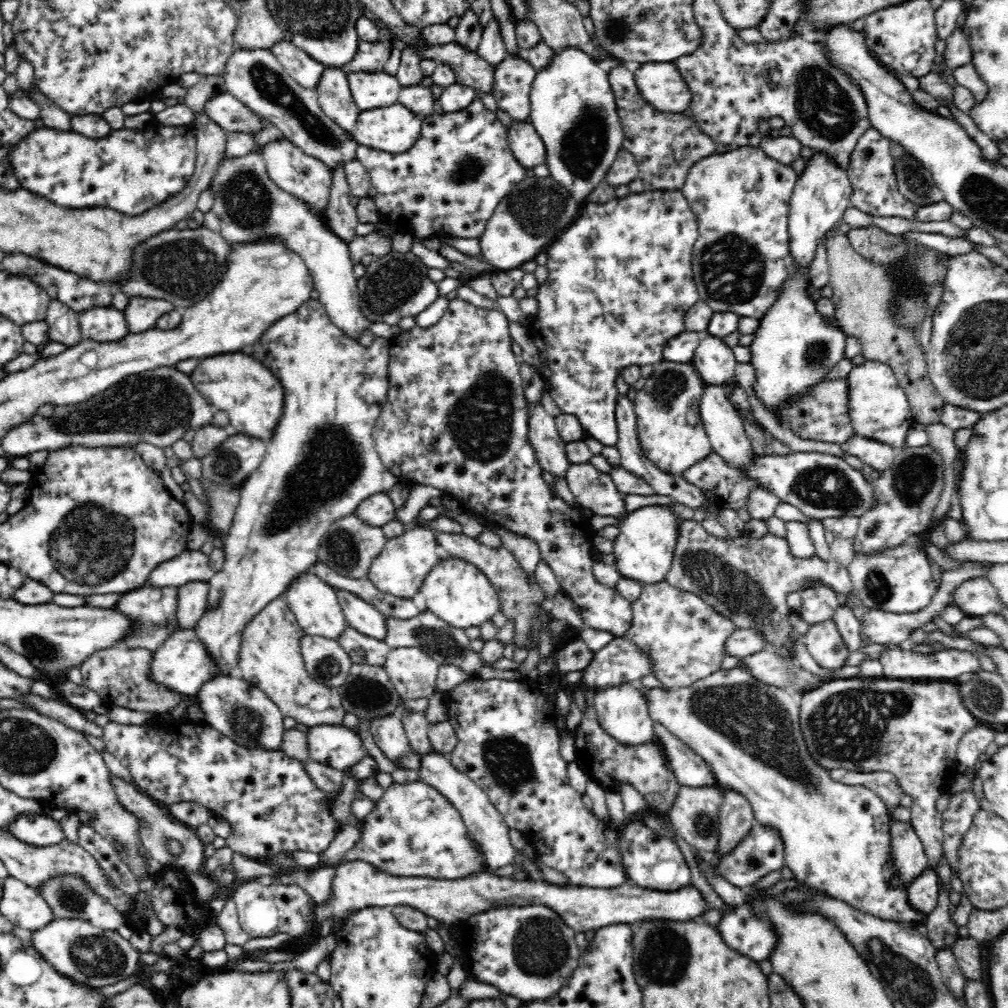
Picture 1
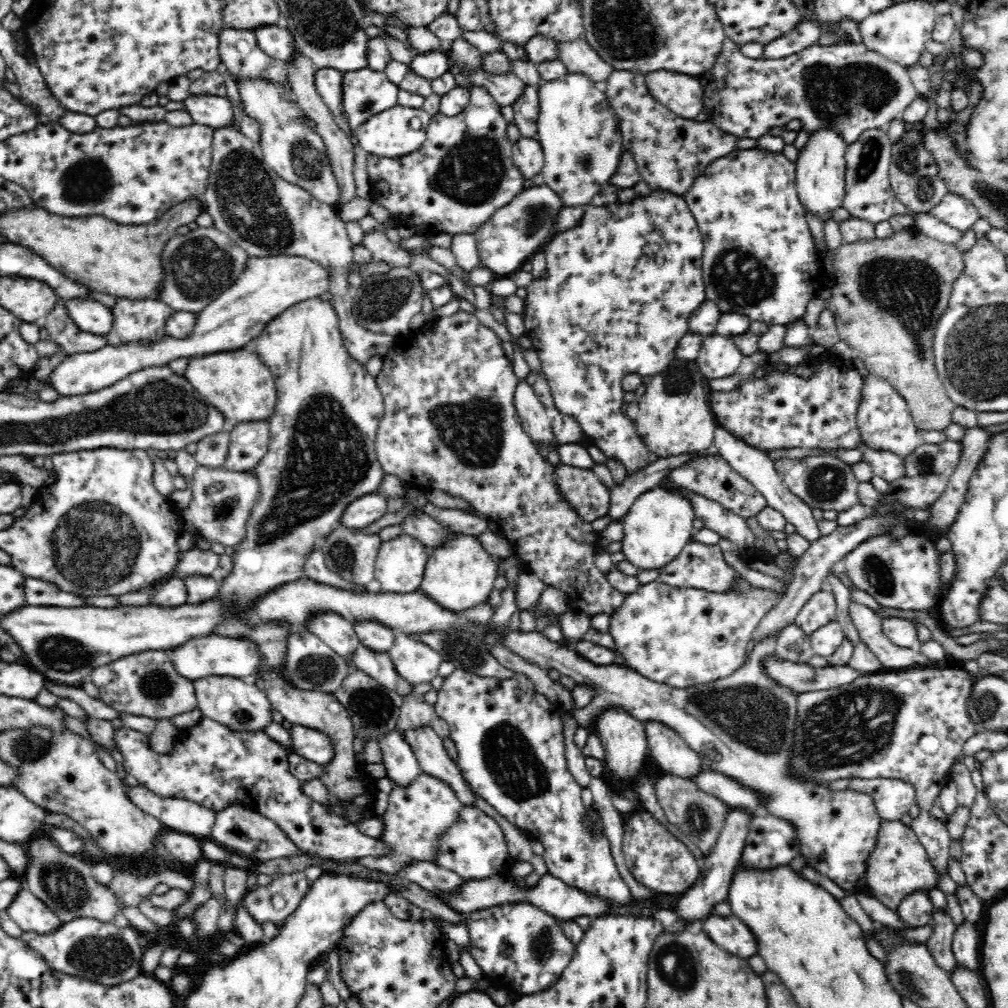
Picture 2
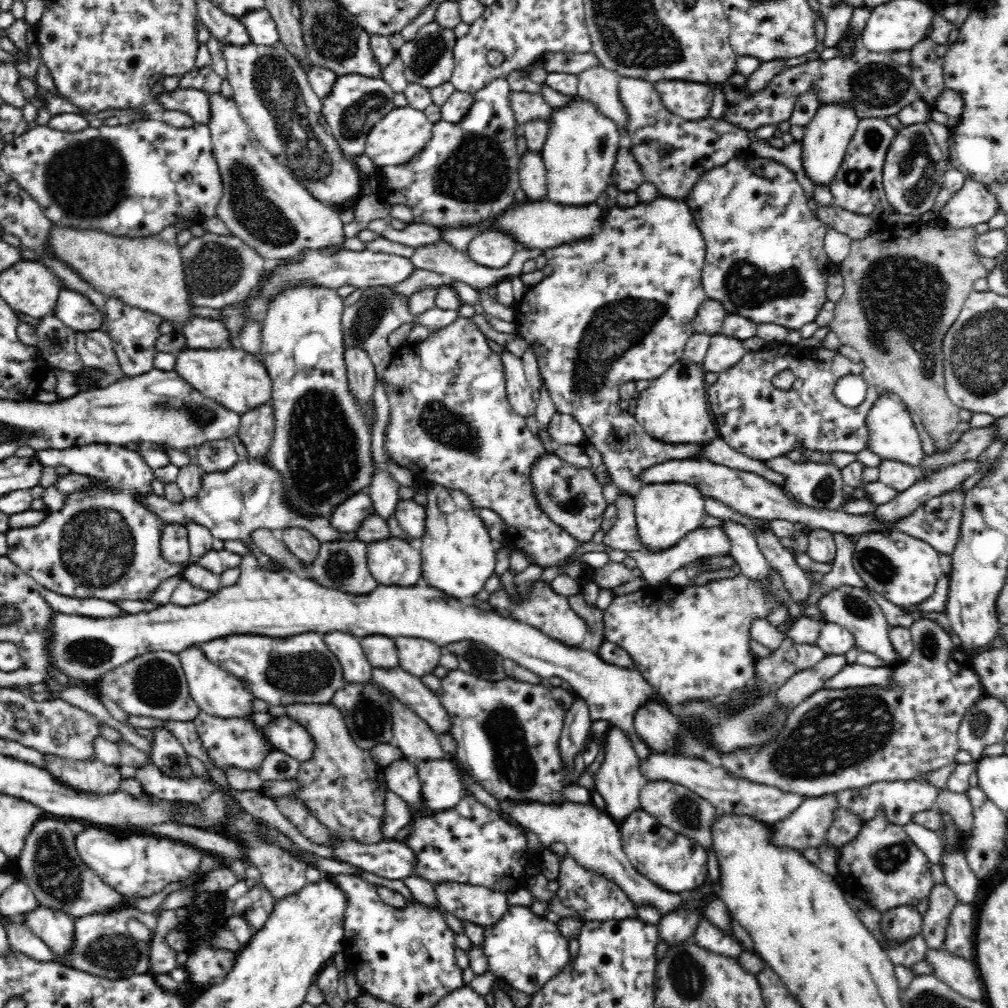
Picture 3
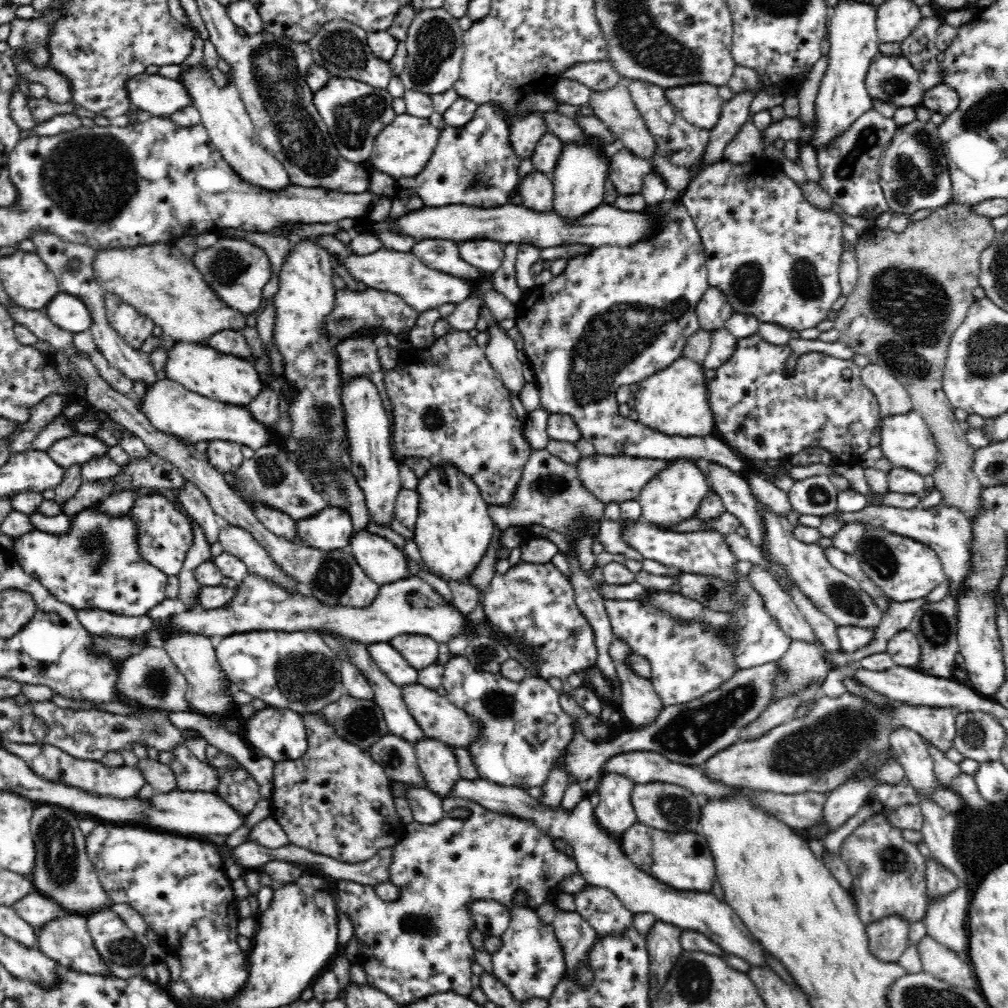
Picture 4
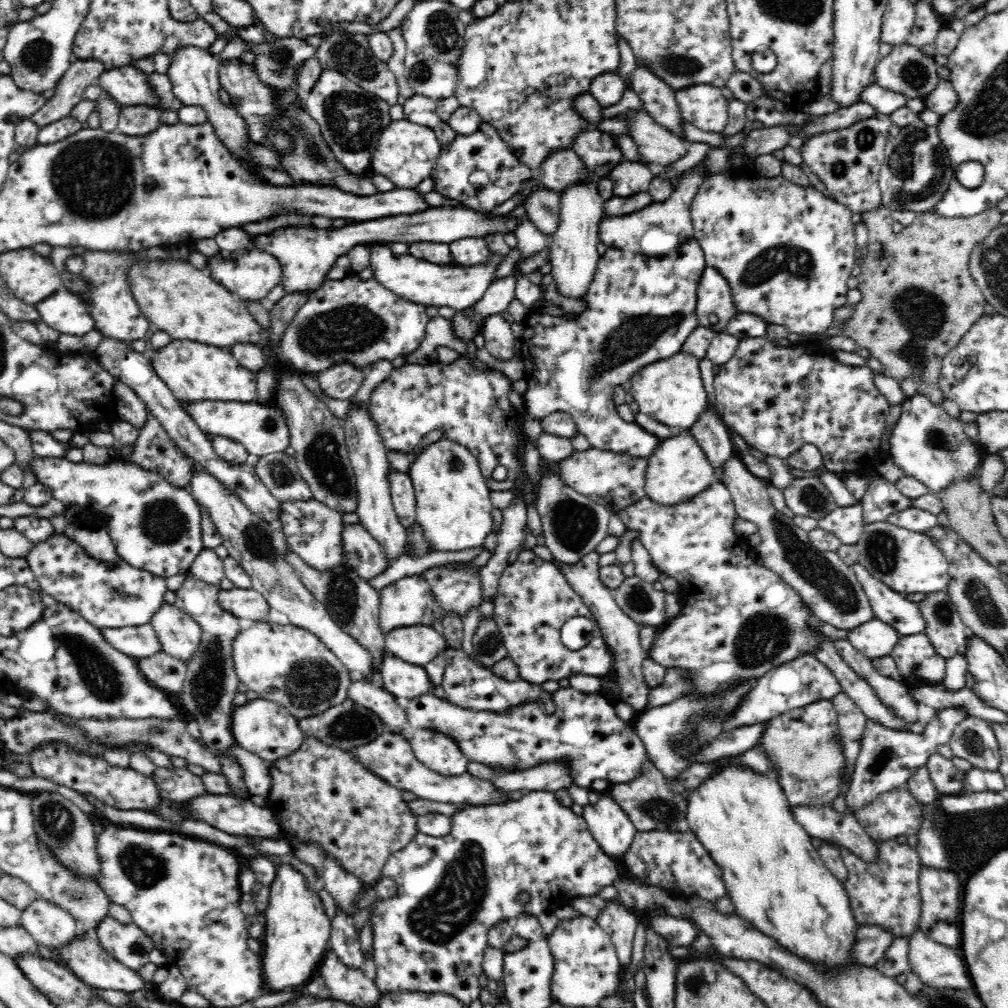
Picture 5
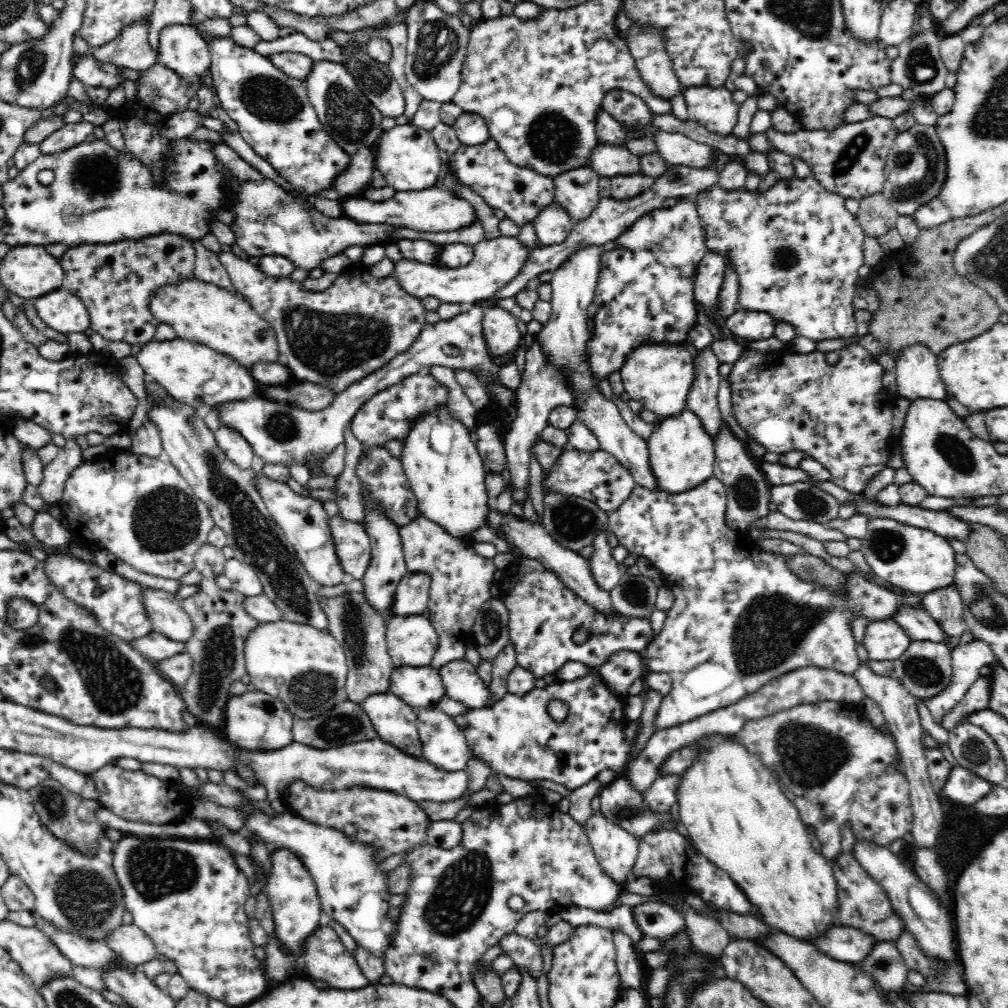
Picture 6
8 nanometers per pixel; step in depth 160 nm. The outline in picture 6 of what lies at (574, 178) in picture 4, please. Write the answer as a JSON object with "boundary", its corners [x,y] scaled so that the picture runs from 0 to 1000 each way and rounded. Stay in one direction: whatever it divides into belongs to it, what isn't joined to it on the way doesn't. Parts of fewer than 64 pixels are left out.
{"boundary":[[[583,243],[549,269],[547,307],[545,317],[539,321],[532,337],[538,350],[542,352],[542,360],[556,368],[563,378],[563,388],[571,398],[572,415],[589,430],[595,445],[605,449],[617,462],[621,463],[632,481],[646,488],[661,488],[655,485],[648,471],[644,457],[642,437],[625,426],[615,412],[613,403],[607,395],[595,388],[584,361],[582,339],[586,333],[581,320],[584,316],[583,307],[590,297],[590,290],[596,266],[597,244]]]}

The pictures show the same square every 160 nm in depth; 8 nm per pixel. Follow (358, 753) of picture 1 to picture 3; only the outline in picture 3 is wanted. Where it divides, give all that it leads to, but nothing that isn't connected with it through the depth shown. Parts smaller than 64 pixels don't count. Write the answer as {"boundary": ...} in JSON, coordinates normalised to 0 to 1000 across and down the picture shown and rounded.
{"boundary":[[[285,707],[270,711],[264,720],[258,721],[258,727],[262,729],[264,737],[272,745],[286,748],[297,755],[310,752],[312,735],[308,727],[294,714],[288,712]]]}

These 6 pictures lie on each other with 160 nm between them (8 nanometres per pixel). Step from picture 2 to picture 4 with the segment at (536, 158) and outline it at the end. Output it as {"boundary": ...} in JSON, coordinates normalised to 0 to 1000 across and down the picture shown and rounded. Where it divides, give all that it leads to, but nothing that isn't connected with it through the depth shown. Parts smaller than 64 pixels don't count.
{"boundary":[[[534,170],[523,175],[516,184],[514,200],[532,210],[549,208],[551,190],[547,176]]]}

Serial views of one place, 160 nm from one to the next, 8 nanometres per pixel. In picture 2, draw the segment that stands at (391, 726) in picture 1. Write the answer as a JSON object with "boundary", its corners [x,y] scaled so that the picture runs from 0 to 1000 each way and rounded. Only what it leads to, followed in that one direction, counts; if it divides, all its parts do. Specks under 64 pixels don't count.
{"boundary":[[[391,723],[380,728],[374,737],[377,739],[383,771],[395,781],[404,781],[419,764],[409,741],[399,731],[399,724]]]}

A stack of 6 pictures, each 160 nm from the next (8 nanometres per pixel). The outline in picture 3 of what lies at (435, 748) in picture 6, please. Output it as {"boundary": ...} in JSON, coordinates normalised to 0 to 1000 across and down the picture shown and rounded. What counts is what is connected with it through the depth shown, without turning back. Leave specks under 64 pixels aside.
{"boundary":[[[446,751],[433,754],[414,754],[415,771],[420,797],[424,806],[438,806],[452,800],[462,788],[456,766]]]}

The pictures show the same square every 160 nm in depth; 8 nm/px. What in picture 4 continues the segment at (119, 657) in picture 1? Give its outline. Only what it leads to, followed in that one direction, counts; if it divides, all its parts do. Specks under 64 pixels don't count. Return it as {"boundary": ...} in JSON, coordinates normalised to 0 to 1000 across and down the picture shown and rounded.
{"boundary":[[[149,639],[119,657],[115,683],[134,699],[163,705],[192,705],[188,698],[188,677],[162,642]]]}

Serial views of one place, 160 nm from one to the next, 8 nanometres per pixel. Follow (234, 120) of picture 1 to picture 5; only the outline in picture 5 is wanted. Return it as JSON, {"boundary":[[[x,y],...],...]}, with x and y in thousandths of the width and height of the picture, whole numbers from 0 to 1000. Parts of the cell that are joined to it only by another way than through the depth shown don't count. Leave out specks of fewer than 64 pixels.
{"boundary":[[[131,63],[103,69],[97,77],[96,84],[122,105],[159,105],[153,89],[147,85],[146,75]]]}

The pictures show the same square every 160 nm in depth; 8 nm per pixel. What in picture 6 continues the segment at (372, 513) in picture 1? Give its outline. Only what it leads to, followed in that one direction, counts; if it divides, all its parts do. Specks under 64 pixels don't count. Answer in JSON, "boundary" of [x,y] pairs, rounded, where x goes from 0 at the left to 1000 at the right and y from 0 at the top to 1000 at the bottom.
{"boundary":[[[261,468],[252,469],[251,482],[258,489],[258,493],[268,507],[272,519],[278,522],[281,531],[293,544],[297,556],[310,575],[317,581],[339,579],[342,568],[329,538],[327,524],[325,523],[325,510],[323,510],[318,498],[299,489],[287,479],[268,476]]]}

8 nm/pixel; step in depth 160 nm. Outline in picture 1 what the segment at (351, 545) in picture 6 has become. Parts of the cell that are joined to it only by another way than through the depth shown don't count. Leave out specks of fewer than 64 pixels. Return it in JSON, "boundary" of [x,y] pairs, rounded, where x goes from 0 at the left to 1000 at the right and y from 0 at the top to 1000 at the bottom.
{"boundary":[[[403,525],[398,532],[384,536],[377,551],[369,558],[364,573],[379,587],[407,594],[415,585],[418,585],[421,573],[436,558],[433,542],[430,526]]]}

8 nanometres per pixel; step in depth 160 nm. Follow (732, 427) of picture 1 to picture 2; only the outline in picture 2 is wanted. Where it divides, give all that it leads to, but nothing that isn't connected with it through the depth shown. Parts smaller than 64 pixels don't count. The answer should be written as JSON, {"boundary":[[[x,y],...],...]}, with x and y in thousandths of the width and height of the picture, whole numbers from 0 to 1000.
{"boundary":[[[711,422],[709,427],[709,436],[707,443],[711,445],[713,451],[722,458],[724,462],[734,470],[738,471],[754,489],[758,490],[762,502],[768,506],[775,508],[782,520],[786,520],[790,524],[790,530],[800,534],[802,537],[810,538],[815,534],[815,530],[812,525],[810,516],[806,511],[806,504],[799,500],[790,490],[783,487],[779,477],[769,465],[769,457],[767,457],[758,447],[750,443],[744,443],[742,439],[738,439],[736,436],[724,431],[724,428]]]}

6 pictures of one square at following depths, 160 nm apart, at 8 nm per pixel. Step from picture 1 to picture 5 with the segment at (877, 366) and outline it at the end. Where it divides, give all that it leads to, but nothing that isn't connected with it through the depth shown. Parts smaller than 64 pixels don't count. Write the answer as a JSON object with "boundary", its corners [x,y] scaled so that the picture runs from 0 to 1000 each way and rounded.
{"boundary":[[[912,389],[899,396],[894,403],[894,412],[883,433],[880,450],[899,472],[912,476],[923,488],[931,490],[950,477],[976,472],[977,448],[956,430],[951,415],[942,413],[934,401],[927,401]]]}

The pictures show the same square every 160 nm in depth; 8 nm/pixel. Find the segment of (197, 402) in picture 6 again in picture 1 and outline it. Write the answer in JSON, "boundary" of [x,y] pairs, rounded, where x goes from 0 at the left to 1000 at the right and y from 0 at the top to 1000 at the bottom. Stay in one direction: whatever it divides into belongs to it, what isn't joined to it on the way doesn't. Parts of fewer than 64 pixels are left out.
{"boundary":[[[245,347],[202,354],[188,372],[193,386],[214,407],[222,408],[228,415],[228,428],[244,429],[265,438],[270,433],[282,405],[282,386],[280,380],[257,357]]]}

